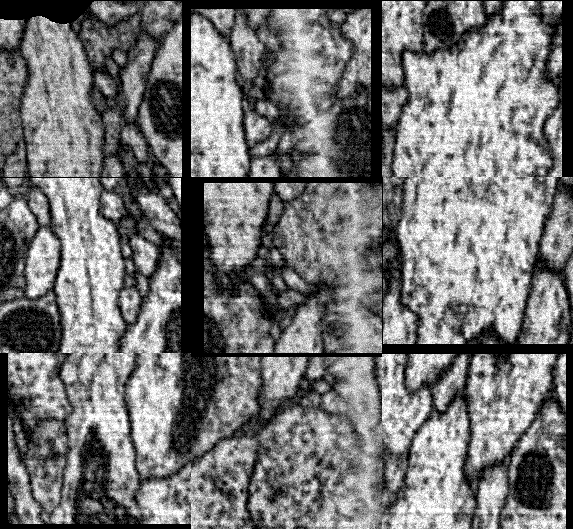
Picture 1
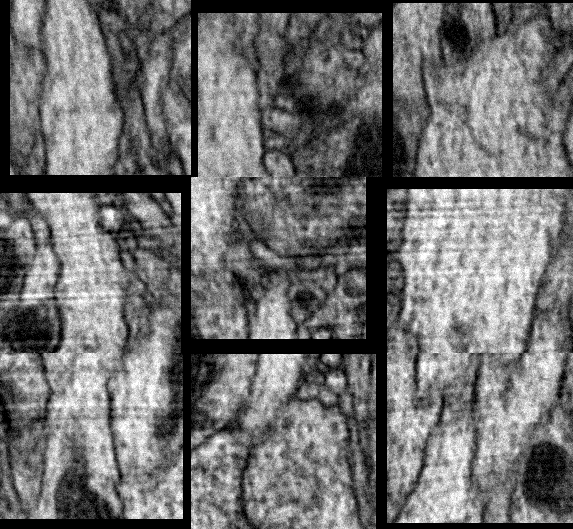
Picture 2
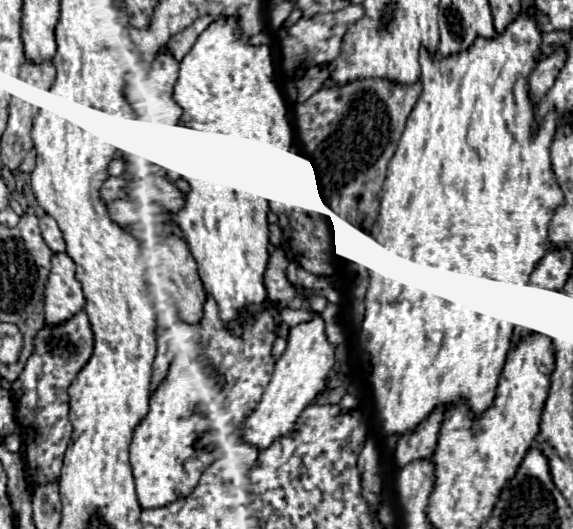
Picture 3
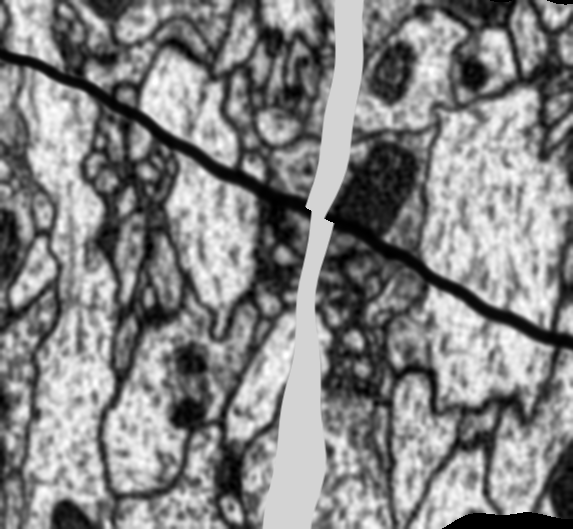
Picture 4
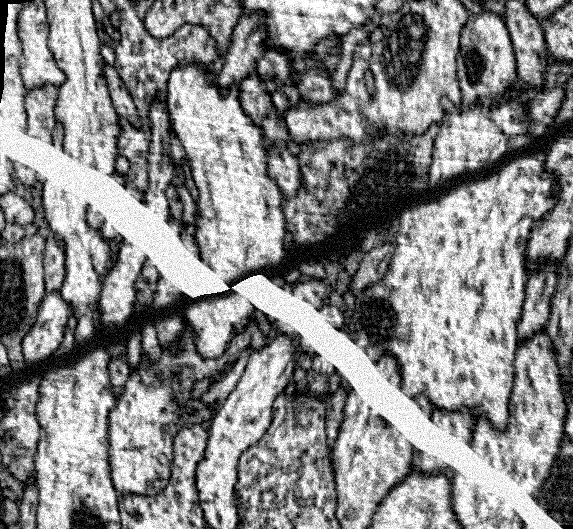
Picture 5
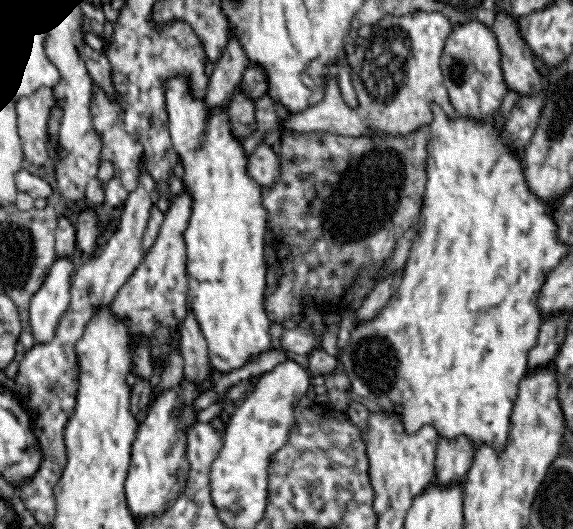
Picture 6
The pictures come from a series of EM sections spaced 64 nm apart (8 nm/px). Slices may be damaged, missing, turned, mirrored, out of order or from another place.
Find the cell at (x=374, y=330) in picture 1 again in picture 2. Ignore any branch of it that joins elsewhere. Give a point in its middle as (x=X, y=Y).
(x=347, y=329)

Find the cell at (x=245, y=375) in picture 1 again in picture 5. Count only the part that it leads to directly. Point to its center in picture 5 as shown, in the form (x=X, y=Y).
(x=141, y=436)

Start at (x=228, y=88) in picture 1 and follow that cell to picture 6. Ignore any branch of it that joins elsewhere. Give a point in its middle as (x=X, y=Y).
(x=226, y=273)

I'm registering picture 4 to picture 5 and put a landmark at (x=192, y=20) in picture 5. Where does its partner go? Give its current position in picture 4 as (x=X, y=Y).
(x=179, y=21)

